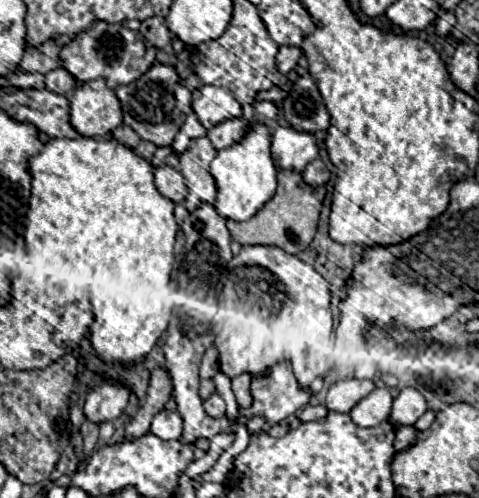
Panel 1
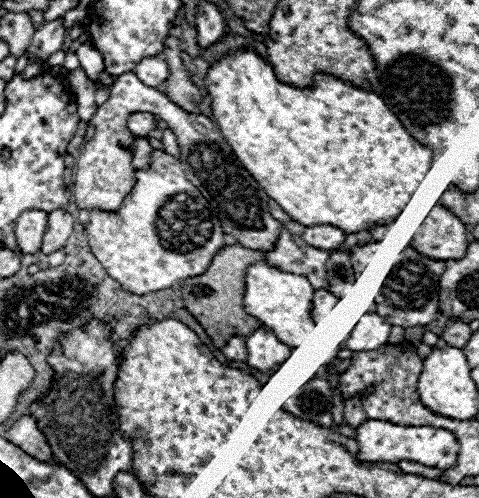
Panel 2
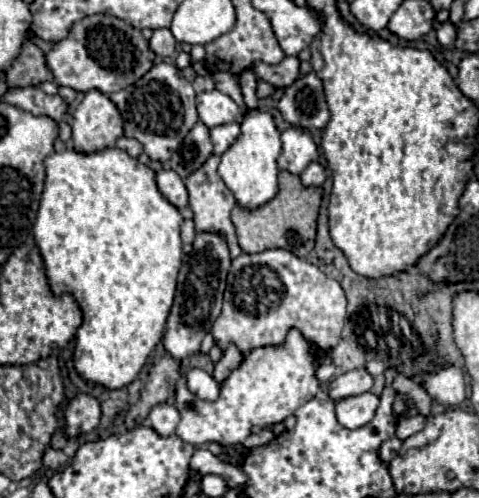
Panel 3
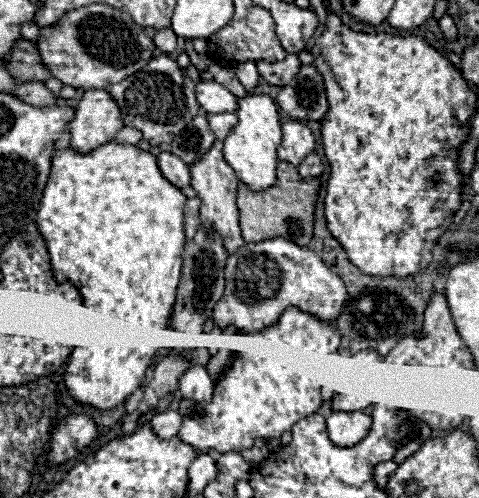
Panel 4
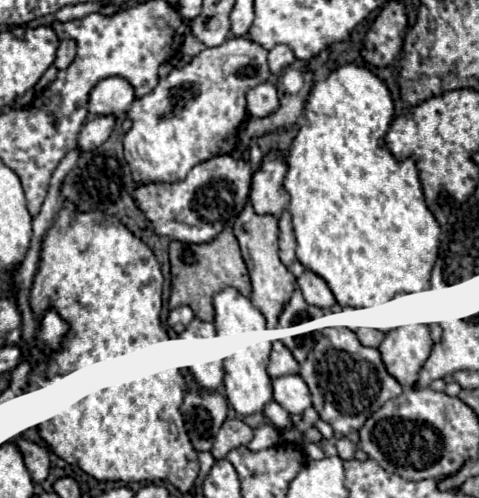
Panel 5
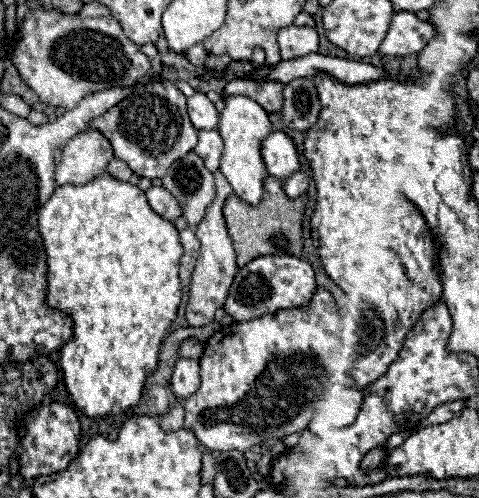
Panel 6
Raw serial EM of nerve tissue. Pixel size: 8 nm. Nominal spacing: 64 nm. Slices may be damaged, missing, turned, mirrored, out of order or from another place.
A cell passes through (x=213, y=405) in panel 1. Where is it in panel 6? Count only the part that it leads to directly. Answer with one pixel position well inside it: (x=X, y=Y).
(x=185, y=379)

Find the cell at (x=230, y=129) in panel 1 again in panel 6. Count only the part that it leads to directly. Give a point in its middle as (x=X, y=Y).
(x=209, y=147)

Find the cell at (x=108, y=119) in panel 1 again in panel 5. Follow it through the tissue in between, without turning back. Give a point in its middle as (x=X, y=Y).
(x=402, y=350)

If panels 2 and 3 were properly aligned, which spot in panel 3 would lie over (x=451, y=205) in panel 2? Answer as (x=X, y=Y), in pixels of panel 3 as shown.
(x=68, y=128)

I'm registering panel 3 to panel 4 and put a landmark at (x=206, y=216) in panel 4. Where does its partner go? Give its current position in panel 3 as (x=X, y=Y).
(x=203, y=235)

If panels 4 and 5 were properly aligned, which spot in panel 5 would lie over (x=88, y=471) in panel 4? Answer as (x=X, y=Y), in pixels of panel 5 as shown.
(x=354, y=10)

